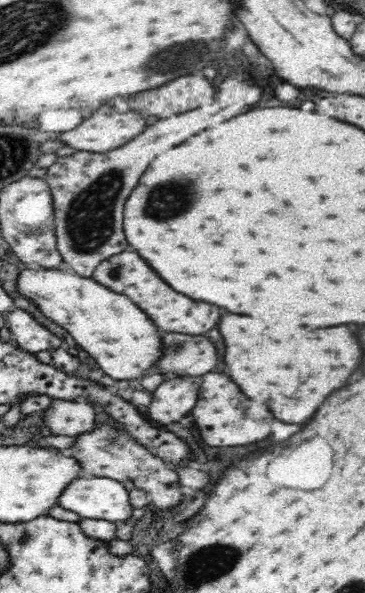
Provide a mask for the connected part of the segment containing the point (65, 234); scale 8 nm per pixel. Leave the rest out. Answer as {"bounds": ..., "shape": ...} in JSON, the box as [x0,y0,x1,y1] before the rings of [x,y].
{"bounds":[41,119,177,278],"shape":[[[161,119],[145,127],[122,147],[105,153],[76,151],[57,158],[45,169],[41,178],[51,190],[55,244],[65,267],[91,278],[95,267],[103,259],[129,250],[123,233],[123,205],[153,157],[167,147],[169,139],[171,143],[177,143],[169,129],[173,129],[173,125]]]}

